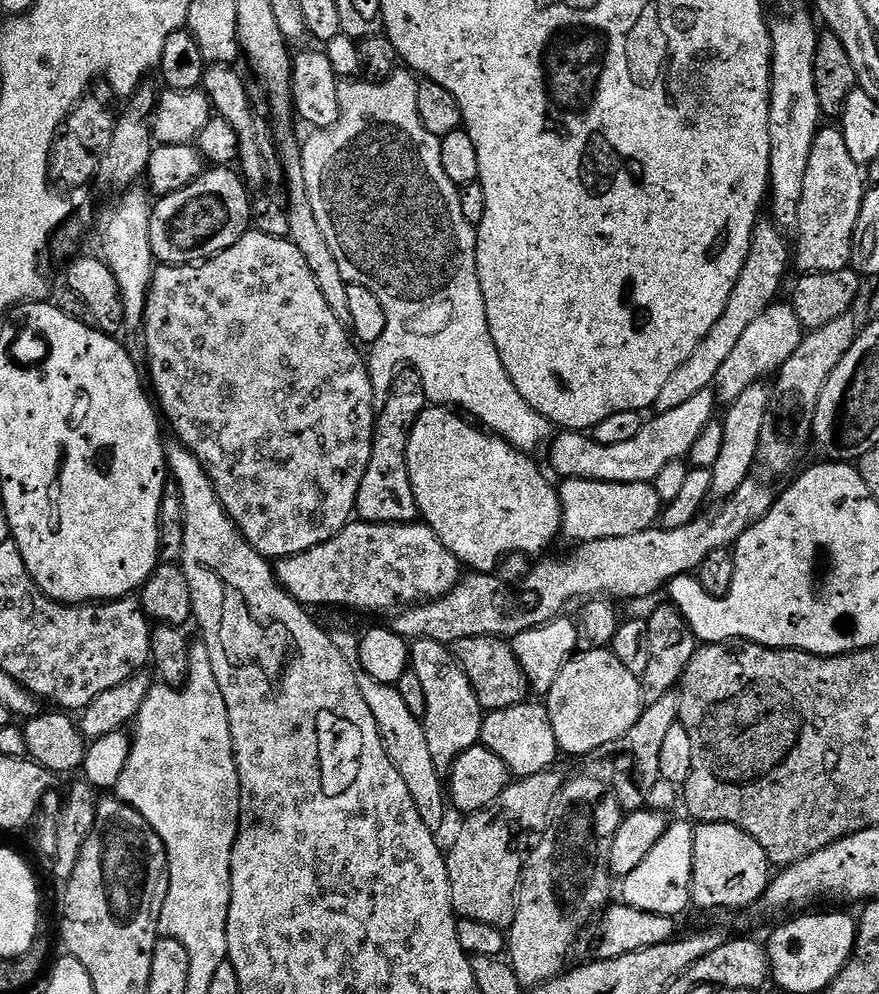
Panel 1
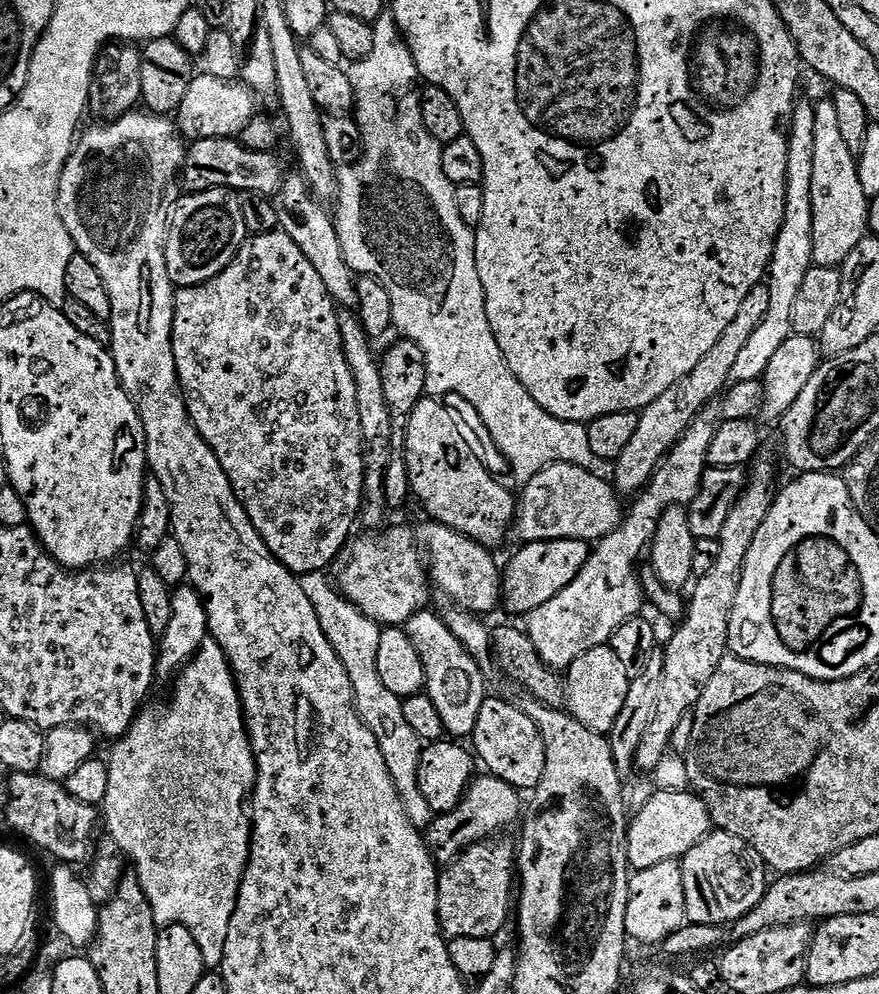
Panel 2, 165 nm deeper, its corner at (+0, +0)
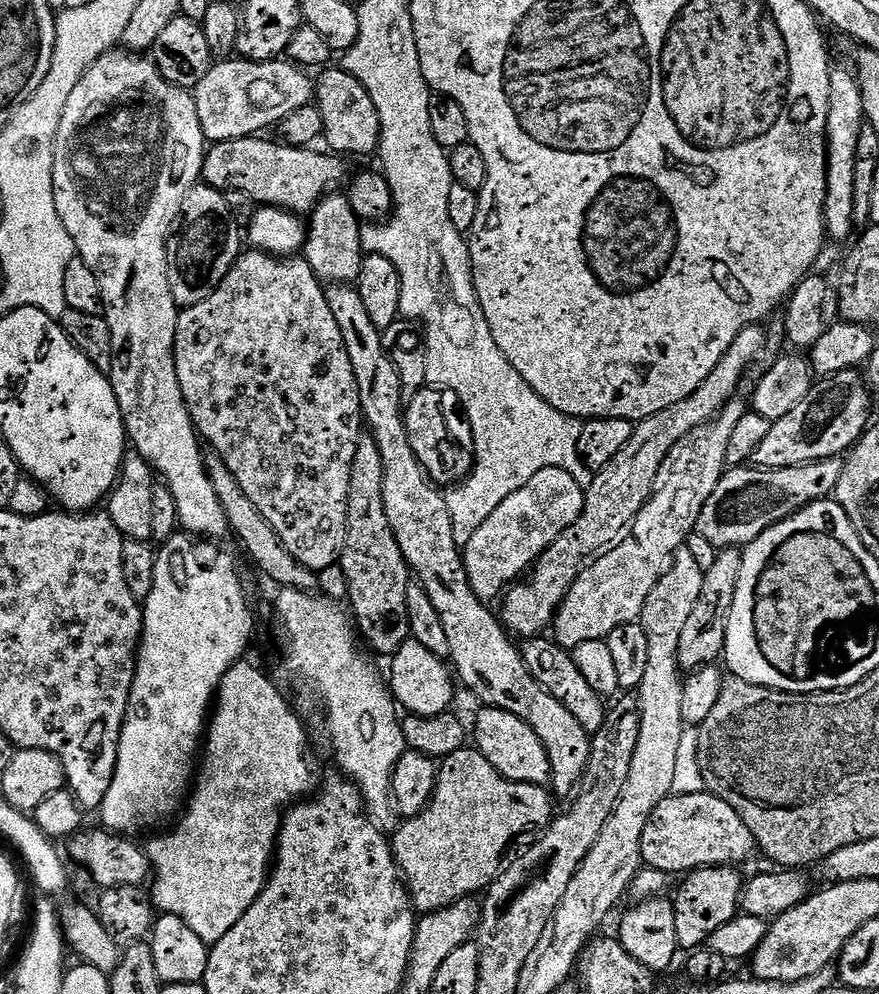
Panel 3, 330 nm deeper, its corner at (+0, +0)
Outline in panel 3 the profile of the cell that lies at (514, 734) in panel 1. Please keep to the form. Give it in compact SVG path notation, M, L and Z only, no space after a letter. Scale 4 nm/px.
M487 706L479 709L476 716L476 741L474 747L502 774L507 780L523 784L547 785L552 778L550 758L546 754L546 746L542 746L538 734L522 722L522 718L514 718L514 714L506 714L506 710L498 710Z

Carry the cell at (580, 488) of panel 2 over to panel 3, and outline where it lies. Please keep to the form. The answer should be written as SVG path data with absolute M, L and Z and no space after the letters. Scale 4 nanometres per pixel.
M548 468L539 470L526 486L506 498L462 548L466 574L476 597L485 602L499 601L509 585L519 581L562 530L582 514L585 491L566 470Z

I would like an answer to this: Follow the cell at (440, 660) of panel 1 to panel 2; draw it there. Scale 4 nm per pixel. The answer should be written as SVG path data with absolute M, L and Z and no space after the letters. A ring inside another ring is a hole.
M432 610L416 612L402 626L410 646L422 658L424 671L424 692L434 708L438 710L445 733L452 738L471 737L474 722L478 722L478 710L486 698L482 666L477 663L444 621L443 615L435 616ZM464 736L464 737L460 737Z

